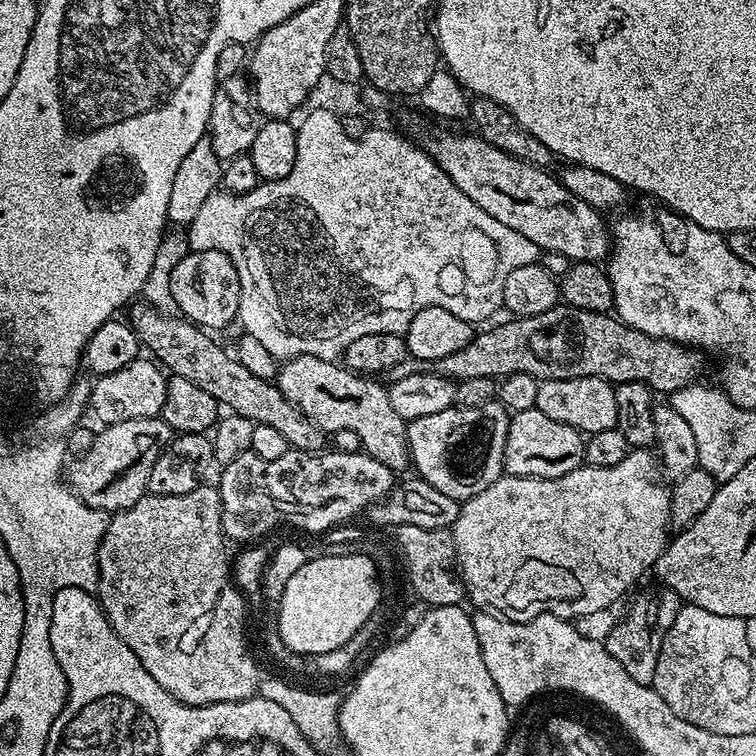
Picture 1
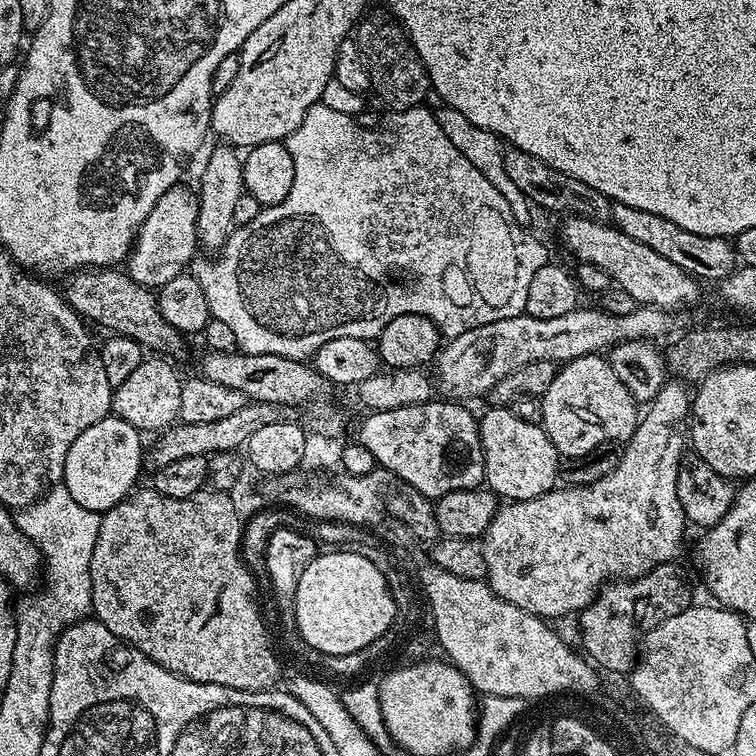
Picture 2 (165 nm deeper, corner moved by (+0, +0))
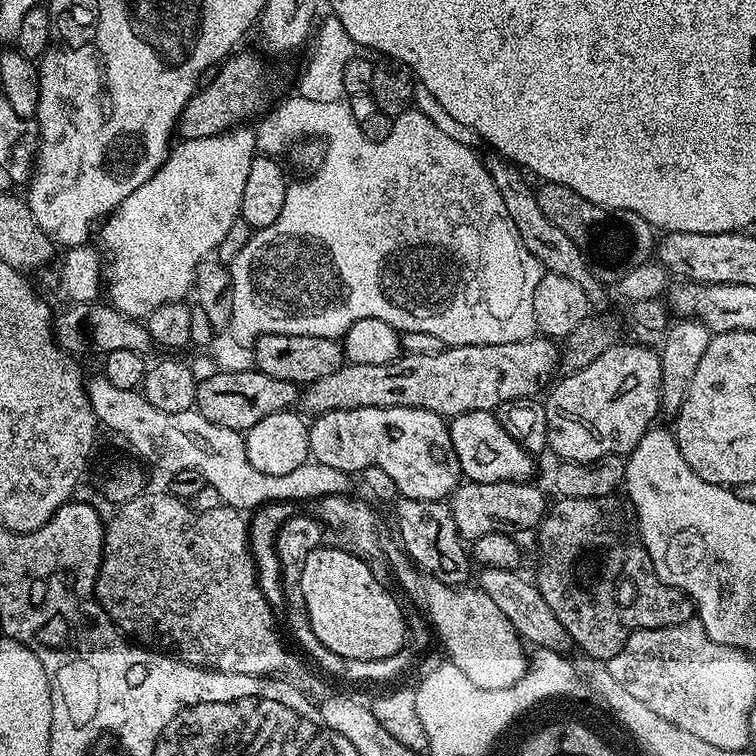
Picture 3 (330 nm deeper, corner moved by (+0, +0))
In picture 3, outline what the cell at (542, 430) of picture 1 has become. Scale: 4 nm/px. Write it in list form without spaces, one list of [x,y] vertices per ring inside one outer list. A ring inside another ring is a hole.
[[[474,410],[451,417],[448,433],[465,481],[514,482],[523,480],[528,482],[533,479],[533,453],[526,451],[514,438],[510,438],[510,434],[506,434],[499,418],[492,412]]]

